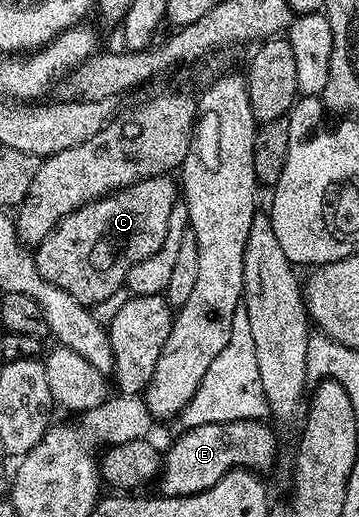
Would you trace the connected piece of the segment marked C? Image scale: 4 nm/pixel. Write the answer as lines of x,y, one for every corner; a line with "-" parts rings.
168,174
152,175
149,179
140,179
140,181
132,183
129,187
122,187
120,191
113,191
111,194
103,196
102,199
85,203
79,209
72,211
71,214
63,216
55,230
35,248
37,268
41,276
57,285
59,289
71,293
71,297
75,297
75,301
86,305
100,305
104,303
107,297
117,295
125,287
125,278
130,269
136,263
147,261
147,257
151,257
151,253
155,253
159,249
159,245
163,245
163,237
167,237
167,221
171,221
171,209
179,201
178,184
174,180
172,183
169,179
172,178

